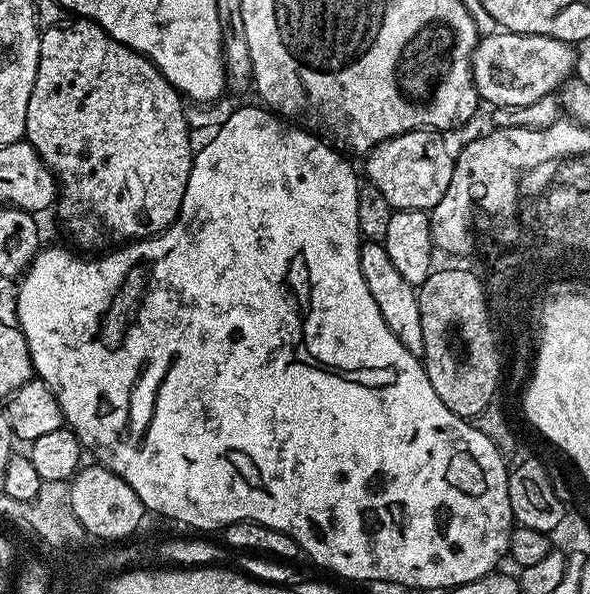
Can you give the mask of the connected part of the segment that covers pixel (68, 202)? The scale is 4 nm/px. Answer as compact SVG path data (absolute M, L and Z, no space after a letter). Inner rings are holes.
M79 16L65 20L56 26L43 27L40 35L40 59L38 72L34 80L34 88L30 92L30 108L26 108L26 128L24 138L36 149L38 156L46 163L58 183L58 197L54 203L54 211L60 217L64 230L81 246L81 251L92 252L96 246L96 222L108 234L124 240L143 240L153 234L161 234L167 226L172 225L182 208L182 196L186 192L186 184L192 167L193 135L186 116L185 99L179 90L176 90L166 76L162 76L160 69L146 56L131 50L126 44L114 40L97 22L89 22L87 18Z

